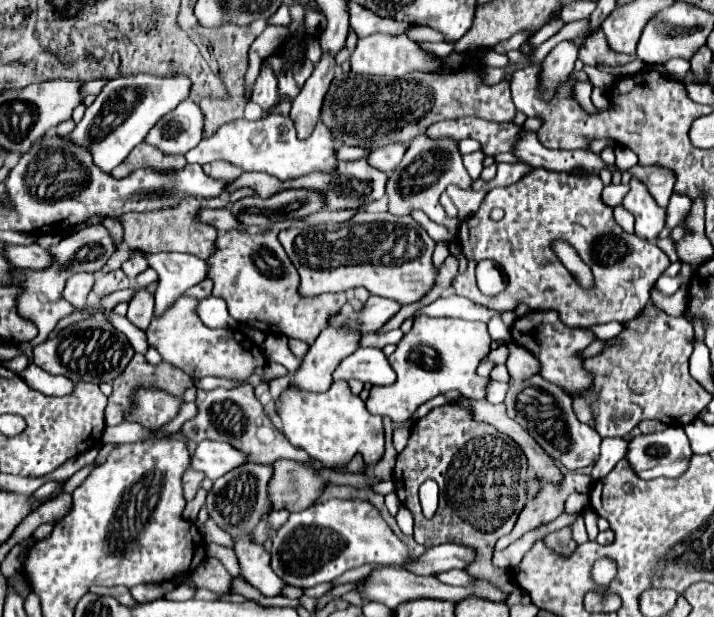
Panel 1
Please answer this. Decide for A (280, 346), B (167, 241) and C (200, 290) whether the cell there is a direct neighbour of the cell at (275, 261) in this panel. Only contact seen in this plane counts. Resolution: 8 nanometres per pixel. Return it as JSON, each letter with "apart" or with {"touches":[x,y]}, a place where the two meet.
{"A":{"touches":[278,334]},"B":{"touches":[216,247]},"C":{"touches":[211,285]}}

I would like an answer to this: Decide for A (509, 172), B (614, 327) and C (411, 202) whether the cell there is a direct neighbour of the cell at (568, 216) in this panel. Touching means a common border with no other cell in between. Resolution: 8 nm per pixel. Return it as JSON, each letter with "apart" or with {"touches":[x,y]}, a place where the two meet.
{"A":{"touches":[512,184]},"B":{"touches":[605,322]},"C":{"touches":[457,229]}}

